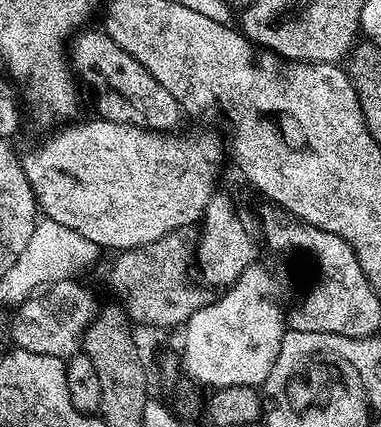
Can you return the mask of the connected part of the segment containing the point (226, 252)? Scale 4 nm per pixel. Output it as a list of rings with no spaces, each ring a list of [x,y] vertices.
[[[223,191],[213,193],[210,203],[206,203],[204,216],[199,222],[198,244],[194,249],[195,264],[197,266],[200,264],[199,280],[208,287],[230,286],[240,278],[242,271],[256,260],[256,245],[252,242],[243,219],[236,214],[235,203]]]

